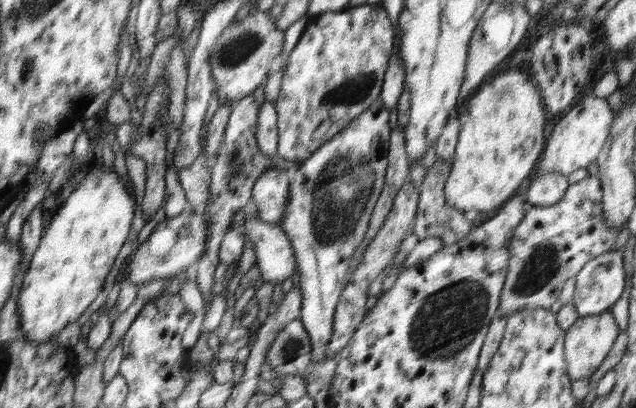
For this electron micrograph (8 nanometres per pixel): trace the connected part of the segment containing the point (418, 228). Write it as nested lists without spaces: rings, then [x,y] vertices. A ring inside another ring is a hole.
[[[437,159],[434,166],[428,170],[428,174],[419,185],[419,202],[413,224],[413,233],[418,235],[419,241],[430,237],[439,237],[444,248],[460,241],[474,227],[471,222],[465,222],[464,212],[458,211],[446,203],[444,188],[451,172],[452,162],[453,160],[450,160],[445,164],[442,160]]]

